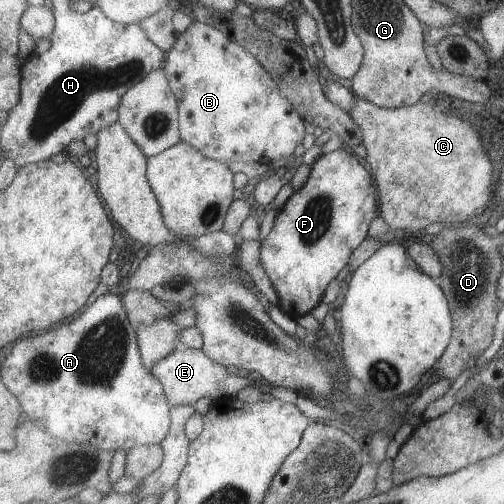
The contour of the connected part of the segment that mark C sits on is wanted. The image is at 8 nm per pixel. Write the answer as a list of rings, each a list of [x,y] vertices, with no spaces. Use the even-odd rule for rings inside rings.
[[[361,98],[357,100],[357,106],[348,112],[363,130],[363,145],[368,152],[365,163],[373,172],[380,196],[378,215],[391,230],[421,232],[435,222],[443,226],[475,224],[488,206],[495,202],[493,186],[498,181],[499,166],[493,168],[478,132],[471,127],[470,117],[457,118],[433,101],[390,109]]]

